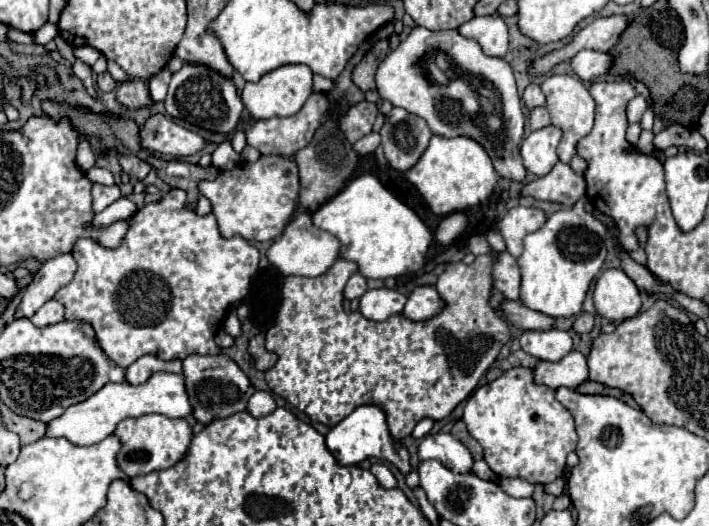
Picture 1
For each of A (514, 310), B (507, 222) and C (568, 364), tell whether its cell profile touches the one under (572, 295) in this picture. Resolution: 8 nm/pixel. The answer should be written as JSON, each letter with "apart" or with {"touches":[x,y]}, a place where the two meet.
{"A":{"touches":[536,311]},"B":{"touches":[530,233]},"C":"apart"}

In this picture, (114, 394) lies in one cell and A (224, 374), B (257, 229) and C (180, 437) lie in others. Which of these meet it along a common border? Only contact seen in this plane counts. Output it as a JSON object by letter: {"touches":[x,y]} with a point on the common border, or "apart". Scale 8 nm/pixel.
{"A":{"touches":[186,392]},"B":"apart","C":{"touches":[147,413]}}

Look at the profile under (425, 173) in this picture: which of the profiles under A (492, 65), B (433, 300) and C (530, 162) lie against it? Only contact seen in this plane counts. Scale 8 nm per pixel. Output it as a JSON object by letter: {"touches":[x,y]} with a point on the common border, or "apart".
{"A":{"touches":[475,141]},"B":"apart","C":"apart"}

